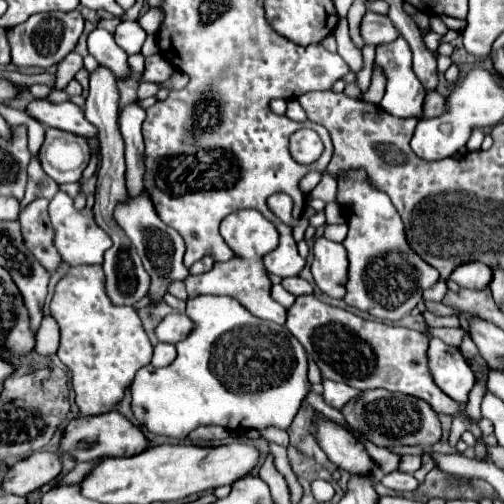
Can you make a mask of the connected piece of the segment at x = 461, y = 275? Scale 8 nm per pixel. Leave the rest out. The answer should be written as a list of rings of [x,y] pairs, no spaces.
[[[468,262],[464,266],[458,266],[450,278],[462,288],[484,290],[492,282],[492,270],[482,262]]]

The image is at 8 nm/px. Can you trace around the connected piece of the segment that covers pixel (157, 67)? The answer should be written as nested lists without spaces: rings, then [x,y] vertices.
[[[160,53],[146,57],[142,80],[162,83],[168,80],[174,72],[173,66]]]

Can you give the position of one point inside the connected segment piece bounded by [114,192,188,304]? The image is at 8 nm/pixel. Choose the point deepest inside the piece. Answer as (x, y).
(161, 248)

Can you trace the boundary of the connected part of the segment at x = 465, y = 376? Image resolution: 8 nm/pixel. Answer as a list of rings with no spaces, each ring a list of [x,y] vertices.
[[[430,338],[428,368],[436,386],[456,402],[466,402],[476,378],[462,352],[440,338]]]

